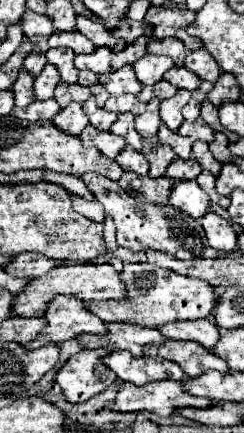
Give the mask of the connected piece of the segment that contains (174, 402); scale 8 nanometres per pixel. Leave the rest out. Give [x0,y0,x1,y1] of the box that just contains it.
[111,380,209,416]

